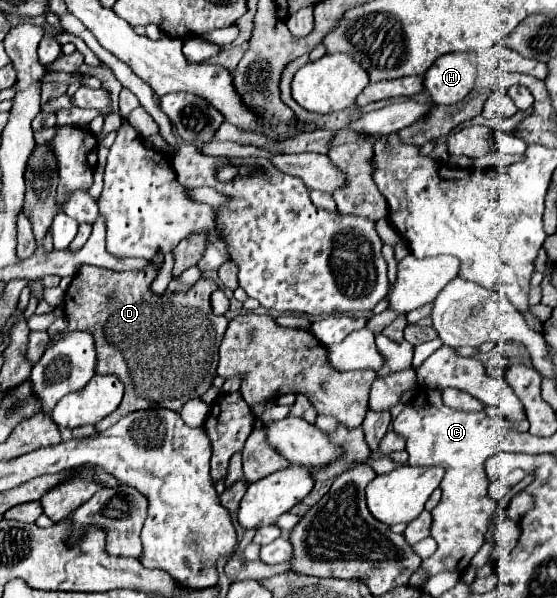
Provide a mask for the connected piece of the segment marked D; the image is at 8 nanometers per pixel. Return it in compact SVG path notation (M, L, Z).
M80 267L76 277L72 279L68 291L66 291L66 313L70 317L68 329L74 331L88 331L96 339L96 351L98 351L98 373L100 375L116 375L124 387L126 395L120 403L120 407L104 417L96 429L104 431L112 427L116 421L126 417L132 411L142 411L150 407L162 407L180 413L182 405L190 399L202 397L216 377L218 367L218 343L222 341L222 335L226 331L228 319L216 317L210 309L210 295L218 289L218 283L212 279L200 279L196 287L192 287L186 293L172 293L172 295L154 295L150 291L150 283L154 281L156 271L110 271L100 267Z

